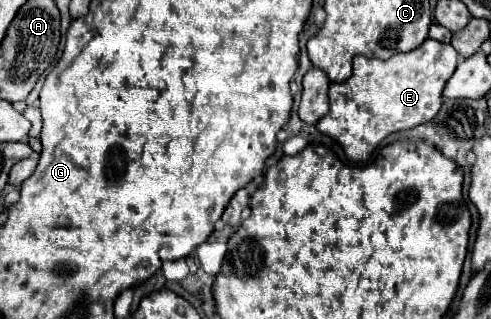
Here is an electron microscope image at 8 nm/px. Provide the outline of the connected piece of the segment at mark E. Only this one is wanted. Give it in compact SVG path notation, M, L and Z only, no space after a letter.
M427 38L423 46L407 54L395 54L389 60L365 56L353 58L353 74L341 84L329 88L329 112L315 128L341 144L345 156L353 162L367 162L377 144L387 134L415 128L437 116L445 82L457 68L459 54L451 44Z

